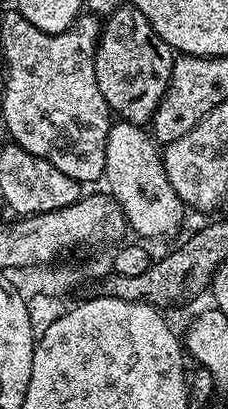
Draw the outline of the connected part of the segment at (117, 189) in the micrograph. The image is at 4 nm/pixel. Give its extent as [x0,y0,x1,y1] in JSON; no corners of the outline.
[103,121,187,240]

